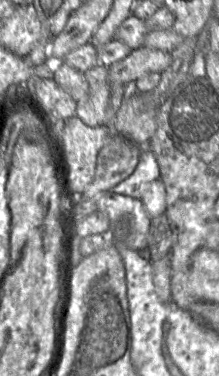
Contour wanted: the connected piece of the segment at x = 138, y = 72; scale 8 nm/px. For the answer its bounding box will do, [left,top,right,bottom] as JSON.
[109,47,173,84]

